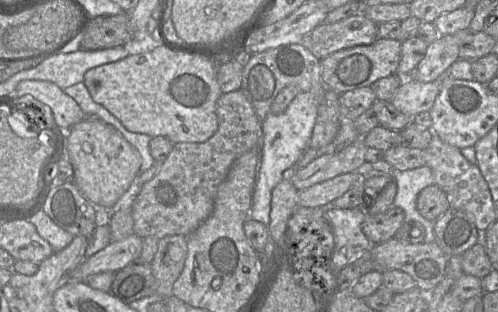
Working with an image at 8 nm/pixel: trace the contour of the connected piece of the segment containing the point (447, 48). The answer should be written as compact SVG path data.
M470 29L439 37L427 46L424 58L413 73L419 82L442 80L449 68L459 59L459 49L465 39L473 33Z

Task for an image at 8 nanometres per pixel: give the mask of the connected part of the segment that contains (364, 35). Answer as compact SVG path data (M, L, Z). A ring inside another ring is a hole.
M360 13L335 23L322 23L307 33L301 44L322 60L342 49L370 45L378 38L378 24Z

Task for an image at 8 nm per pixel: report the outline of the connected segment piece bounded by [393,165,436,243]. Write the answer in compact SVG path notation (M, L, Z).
M427 165L406 171L394 171L397 193L393 206L404 210L406 221L420 222L425 229L425 242L436 241L434 221L423 217L417 209L419 193L426 187L435 184L432 170Z

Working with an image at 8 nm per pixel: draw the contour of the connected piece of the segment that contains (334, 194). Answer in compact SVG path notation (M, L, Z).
M357 172L346 173L336 176L330 180L315 184L307 189L298 192L298 206L318 208L332 206L333 202L351 189L358 181L362 181Z

